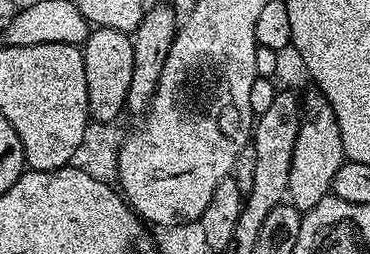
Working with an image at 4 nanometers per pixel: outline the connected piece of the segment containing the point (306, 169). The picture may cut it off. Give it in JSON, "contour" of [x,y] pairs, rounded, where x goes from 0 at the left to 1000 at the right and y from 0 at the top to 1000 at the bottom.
{"contour":[[[838,354],[816,394],[816,492],[800,528],[800,575],[789,591],[789,669],[778,685],[778,787],[827,839],[854,795],[895,768],[897,701],[930,642],[935,594],[924,571],[919,496],[897,417],[870,382],[868,362]]]}

